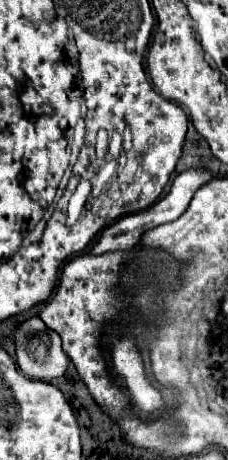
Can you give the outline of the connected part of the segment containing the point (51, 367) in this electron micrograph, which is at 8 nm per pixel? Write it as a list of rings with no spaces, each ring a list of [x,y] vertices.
[[[34,316],[28,320],[30,332],[24,332],[24,324],[16,328],[16,362],[20,370],[34,380],[52,380],[64,376],[68,368],[68,356],[62,350],[60,336],[46,328],[46,324]]]

